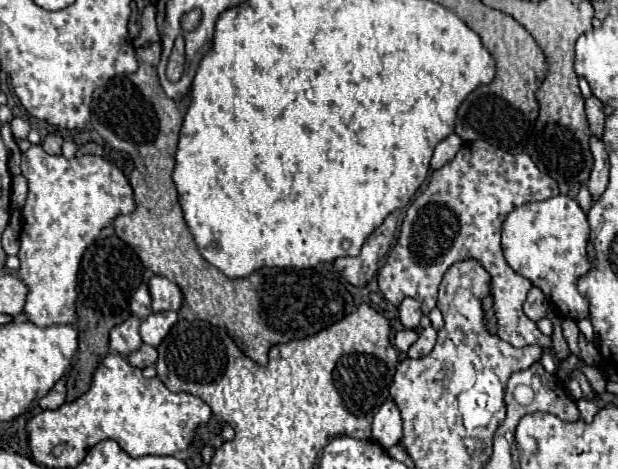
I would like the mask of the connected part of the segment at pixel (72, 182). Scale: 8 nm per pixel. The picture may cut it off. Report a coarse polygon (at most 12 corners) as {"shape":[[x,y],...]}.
{"shape":[[39,144],[19,278],[37,326],[77,324],[83,252],[135,210],[125,172]]}

